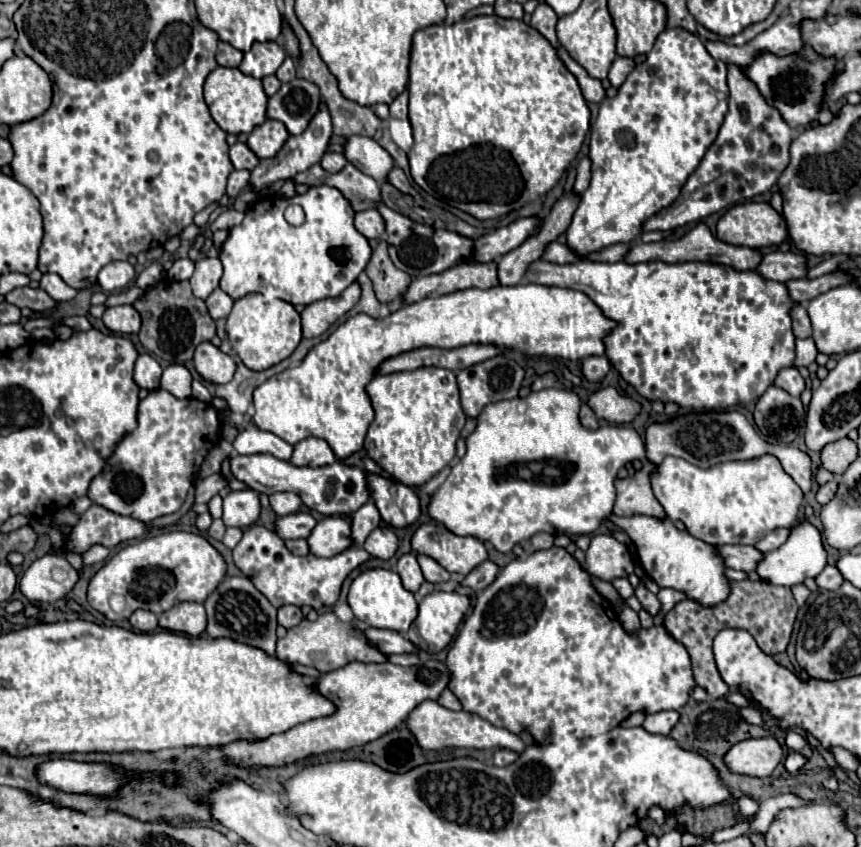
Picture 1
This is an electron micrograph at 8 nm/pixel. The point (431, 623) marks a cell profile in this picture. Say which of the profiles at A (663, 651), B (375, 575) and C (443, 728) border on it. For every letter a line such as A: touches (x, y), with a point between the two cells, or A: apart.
A: touches (458, 630)
B: touches (414, 618)
C: apart

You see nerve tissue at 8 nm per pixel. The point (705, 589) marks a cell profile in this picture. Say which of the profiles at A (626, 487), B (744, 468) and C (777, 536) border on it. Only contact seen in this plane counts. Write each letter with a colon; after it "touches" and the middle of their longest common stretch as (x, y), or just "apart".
A: touches (640, 515)
B: touches (699, 539)
C: apart

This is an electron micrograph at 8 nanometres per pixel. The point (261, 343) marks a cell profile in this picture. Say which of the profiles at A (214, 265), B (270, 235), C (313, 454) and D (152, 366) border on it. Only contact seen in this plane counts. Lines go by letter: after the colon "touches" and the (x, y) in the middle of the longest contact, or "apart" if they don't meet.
A: apart
B: touches (266, 298)
C: apart
D: apart

